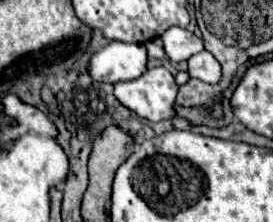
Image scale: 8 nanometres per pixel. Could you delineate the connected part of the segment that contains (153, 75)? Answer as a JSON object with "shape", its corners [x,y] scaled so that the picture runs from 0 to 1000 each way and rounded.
{"shape":[[[608,302],[542,311],[505,356],[418,383],[425,446],[505,527],[542,545],[630,527],[645,419],[652,383]]]}

